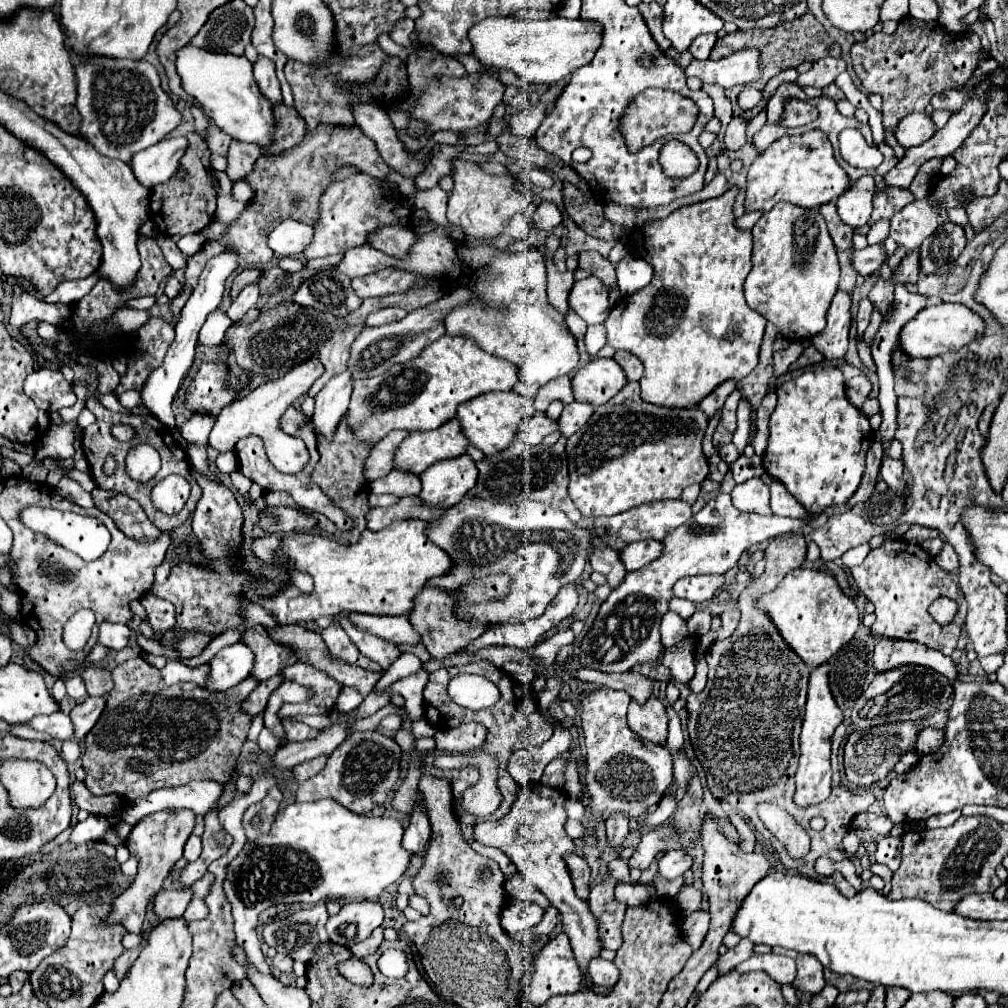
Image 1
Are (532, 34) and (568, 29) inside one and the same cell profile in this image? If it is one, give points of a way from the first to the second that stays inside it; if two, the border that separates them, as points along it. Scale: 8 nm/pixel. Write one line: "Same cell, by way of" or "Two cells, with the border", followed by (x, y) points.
Same cell, by way of (548, 37)

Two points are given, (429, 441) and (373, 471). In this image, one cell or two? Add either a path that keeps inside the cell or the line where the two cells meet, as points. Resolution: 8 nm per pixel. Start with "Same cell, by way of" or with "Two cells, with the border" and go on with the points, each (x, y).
Two cells, with the border (393, 469), (393, 459), (396, 448), (398, 448), (398, 446), (405, 440), (406, 434)

